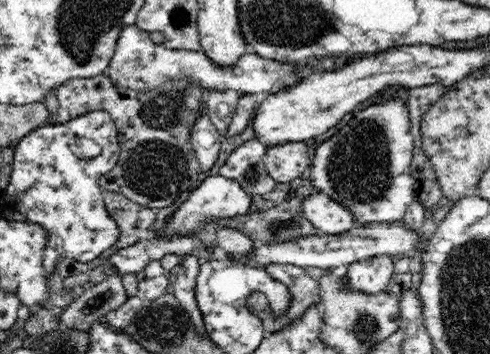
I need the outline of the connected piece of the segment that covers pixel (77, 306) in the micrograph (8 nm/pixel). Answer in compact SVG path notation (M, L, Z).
M114 274L82 293L82 296L65 308L60 321L69 328L88 332L94 322L124 304L126 300L128 297L122 279Z

